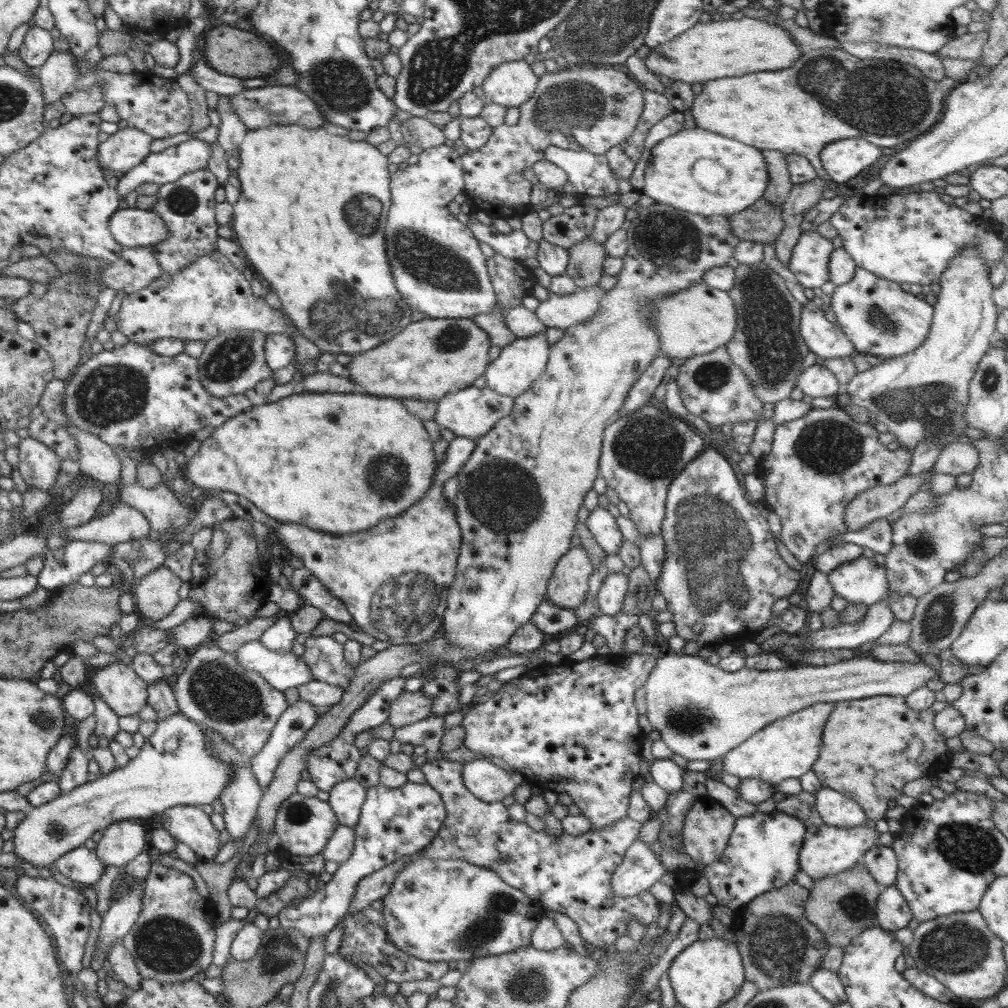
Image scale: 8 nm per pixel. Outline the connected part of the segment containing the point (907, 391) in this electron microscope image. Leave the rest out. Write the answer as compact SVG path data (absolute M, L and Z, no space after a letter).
M968 248L958 259L950 262L950 266L940 276L940 293L936 296L934 316L930 332L926 340L911 353L888 358L869 370L857 372L853 380L842 386L842 391L850 396L851 402L868 410L875 422L886 424L888 432L896 436L894 447L914 451L918 442L936 442L938 446L948 446L958 442L960 436L966 434L966 404L970 400L969 384L972 380L980 359L988 350L996 333L996 317L998 307L992 300L992 283L990 269L984 264L977 249Z

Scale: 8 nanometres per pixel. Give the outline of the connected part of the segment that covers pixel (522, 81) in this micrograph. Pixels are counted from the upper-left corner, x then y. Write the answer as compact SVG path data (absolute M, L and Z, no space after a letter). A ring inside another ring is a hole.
M525 60L504 62L496 66L486 80L482 90L487 102L509 108L519 108L534 94L538 77Z

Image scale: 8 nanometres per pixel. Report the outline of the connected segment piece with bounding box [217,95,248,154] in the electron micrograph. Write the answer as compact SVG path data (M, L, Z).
M220 95L218 100L218 113L221 115L222 122L218 127L217 142L226 154L230 154L234 148L244 140L248 134L248 128L232 113L230 98Z

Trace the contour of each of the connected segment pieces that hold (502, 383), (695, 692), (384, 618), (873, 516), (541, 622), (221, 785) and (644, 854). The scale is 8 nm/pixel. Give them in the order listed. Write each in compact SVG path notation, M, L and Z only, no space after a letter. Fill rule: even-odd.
M546 332L522 338L516 337L516 340L502 347L498 358L487 364L483 374L486 378L487 387L495 390L498 394L504 394L515 399L540 378L546 368L549 356L550 344L546 339Z
M668 652L656 659L656 665L645 688L646 718L654 729L654 736L661 739L674 754L686 760L716 760L740 743L756 735L764 726L808 708L818 702L838 702L876 696L908 696L912 691L924 687L928 680L937 677L936 670L924 662L882 662L870 656L850 658L828 666L804 665L780 670L754 670L741 668L728 672L718 665L708 663L707 659L686 653Z
M455 437L449 442L446 458L442 464L438 464L433 479L432 487L428 493L410 510L400 514L400 518L386 518L384 522L378 522L372 530L362 530L356 533L332 536L321 531L313 530L296 524L296 522L280 522L269 518L262 510L259 510L250 500L238 494L225 491L204 490L204 496L216 494L230 506L235 518L242 518L248 523L260 522L274 528L280 540L288 550L292 550L296 556L301 557L304 566L312 571L321 584L328 590L331 596L340 600L352 616L361 631L376 640L384 640L389 645L398 646L404 644L414 646L416 652L424 650L436 636L436 632L442 626L447 597L455 579L457 558L461 545L461 533L455 518L455 506L450 505L443 496L443 483L456 477L462 471L464 464L470 459L470 455L476 449L477 439Z
M931 471L914 477L906 475L892 484L874 486L860 492L846 505L843 517L846 529L857 532L874 520L886 519L895 510L906 505L906 502L920 491L920 486L930 481L932 475Z
M547 598L538 606L529 621L544 634L560 634L578 626L574 610L555 606Z
M178 710L178 714L157 721L156 731L145 738L135 758L124 767L101 775L94 781L76 786L55 799L31 807L14 831L14 853L31 866L54 864L58 857L84 845L97 830L134 818L150 818L178 805L212 804L232 780L232 767L214 755L211 740L204 730ZM178 739L176 750L166 750L166 742Z
M636 838L626 851L622 863L610 877L610 888L620 898L636 896L648 891L666 873L656 854L642 838Z

